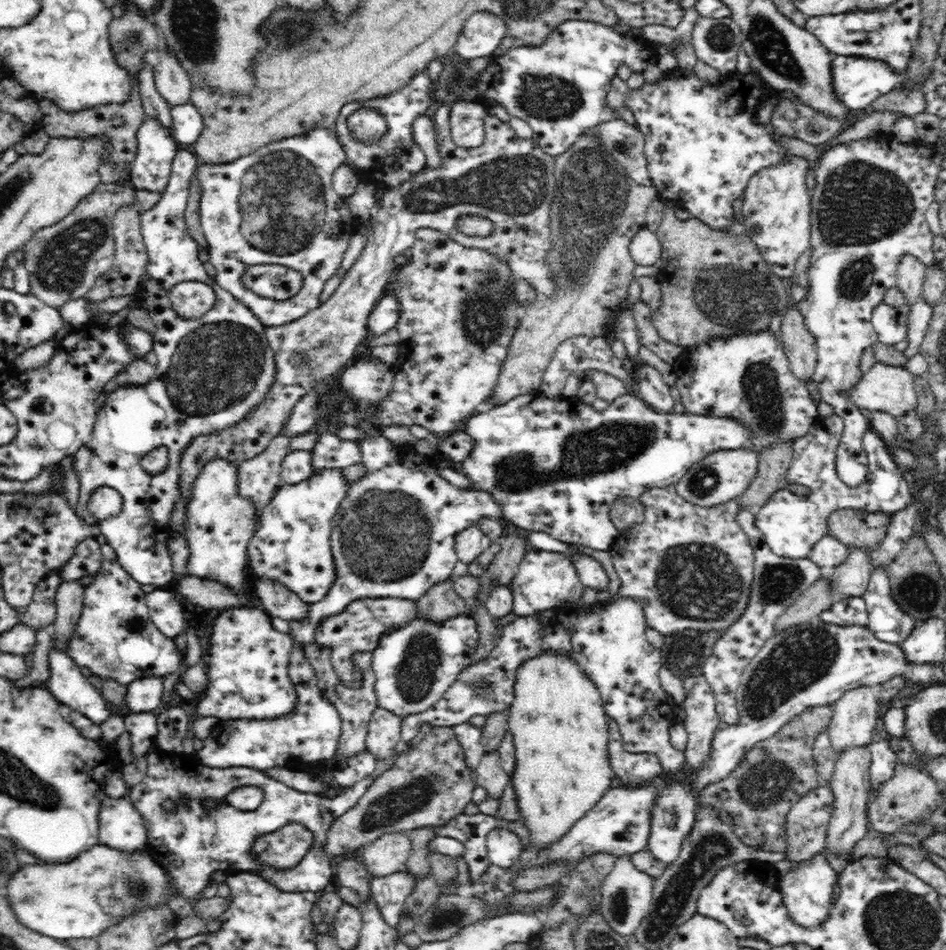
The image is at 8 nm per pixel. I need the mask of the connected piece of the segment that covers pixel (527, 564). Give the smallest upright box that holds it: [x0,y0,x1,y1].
[509,550,590,617]

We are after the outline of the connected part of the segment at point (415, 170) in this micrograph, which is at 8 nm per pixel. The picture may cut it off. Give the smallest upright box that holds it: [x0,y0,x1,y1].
[334,68,438,190]

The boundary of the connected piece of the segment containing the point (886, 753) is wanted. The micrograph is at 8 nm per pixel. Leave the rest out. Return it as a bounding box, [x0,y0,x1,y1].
[868,737,896,791]

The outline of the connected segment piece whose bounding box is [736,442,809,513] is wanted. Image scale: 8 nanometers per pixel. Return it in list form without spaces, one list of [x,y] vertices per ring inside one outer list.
[[[776,442],[775,445],[764,446],[760,450],[759,464],[754,480],[738,497],[739,510],[750,509],[756,513],[777,490],[792,490],[798,495],[807,494],[808,488],[800,484],[786,482],[786,474],[792,462],[791,442]]]

